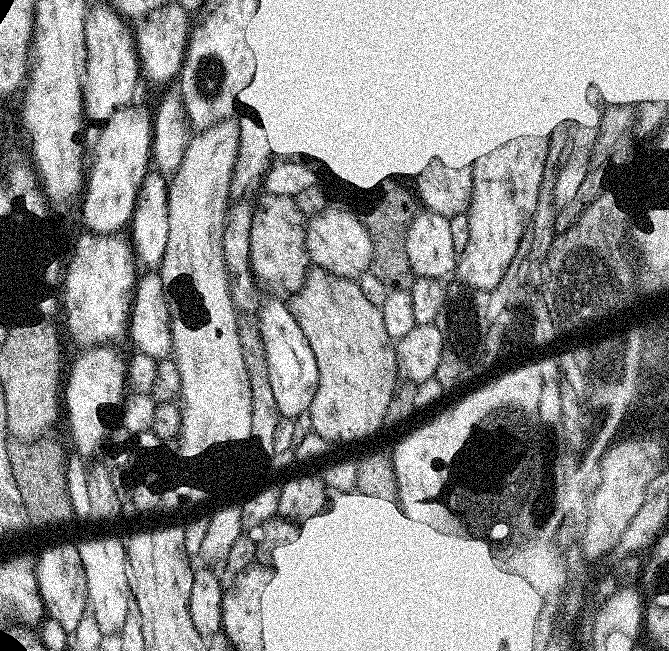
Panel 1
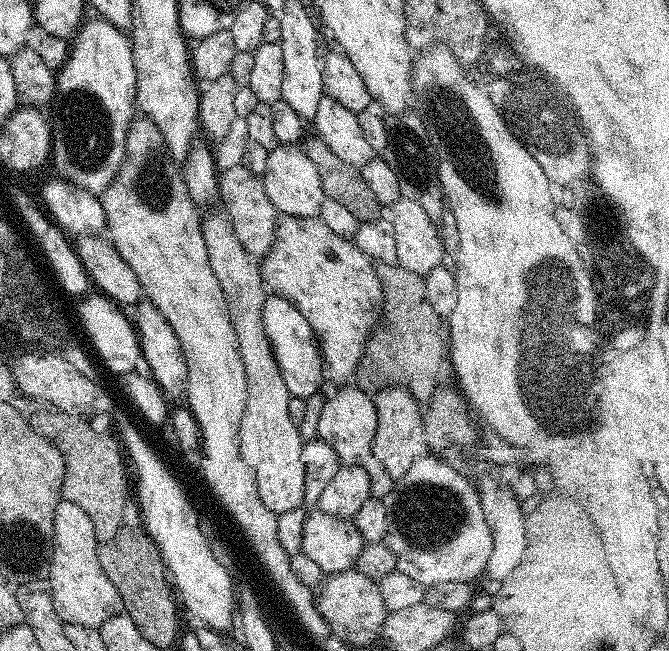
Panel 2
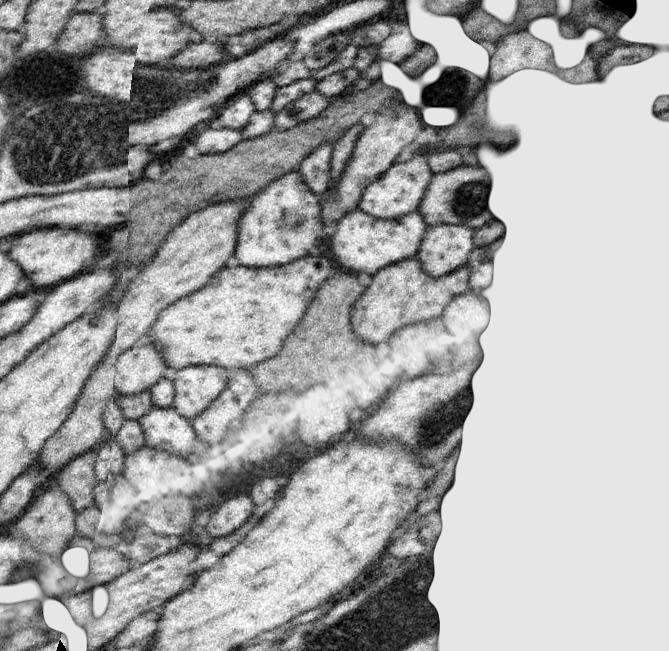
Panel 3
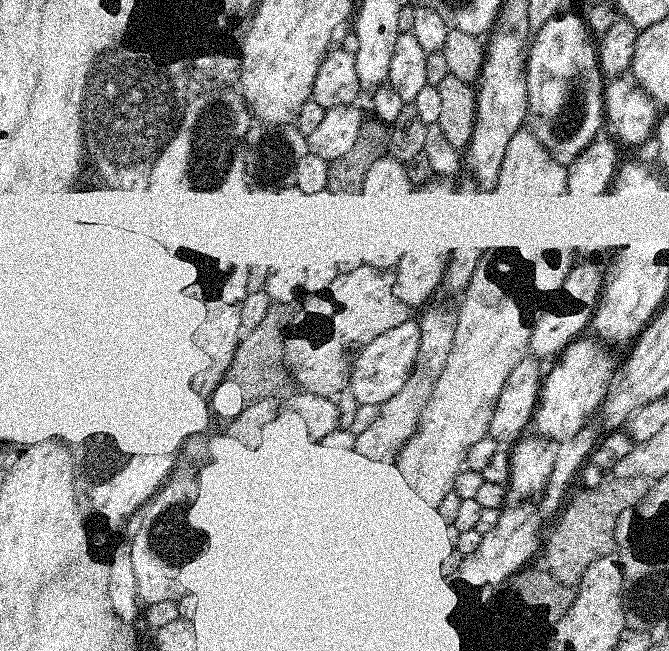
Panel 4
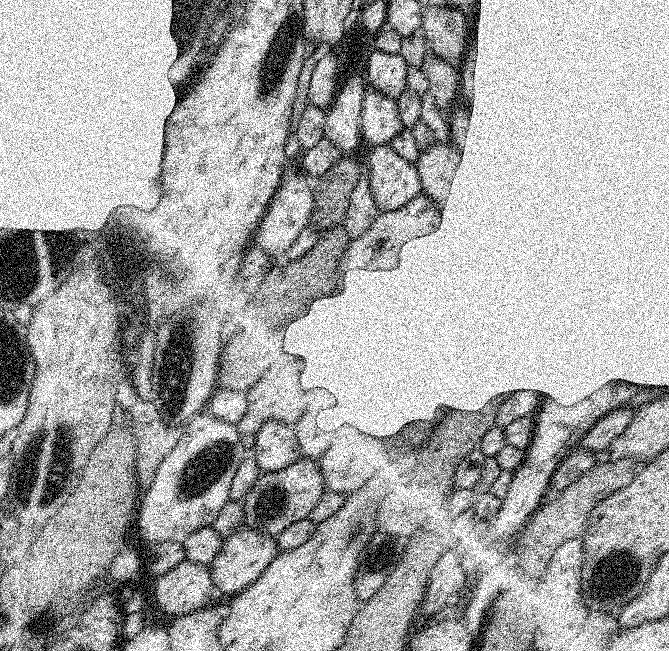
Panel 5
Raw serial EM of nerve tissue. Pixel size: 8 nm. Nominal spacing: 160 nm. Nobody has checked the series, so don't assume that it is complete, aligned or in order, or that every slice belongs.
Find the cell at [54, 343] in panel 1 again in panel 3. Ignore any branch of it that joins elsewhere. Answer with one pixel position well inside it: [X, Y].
[261, 0]

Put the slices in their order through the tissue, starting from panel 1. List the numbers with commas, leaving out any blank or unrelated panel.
1, 4, 2, 5, 3

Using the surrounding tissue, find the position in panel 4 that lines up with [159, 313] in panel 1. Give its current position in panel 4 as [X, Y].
[496, 416]

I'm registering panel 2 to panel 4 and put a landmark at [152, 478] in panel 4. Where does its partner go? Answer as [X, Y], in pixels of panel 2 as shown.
[466, 460]

